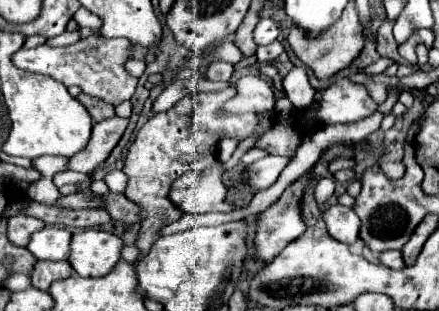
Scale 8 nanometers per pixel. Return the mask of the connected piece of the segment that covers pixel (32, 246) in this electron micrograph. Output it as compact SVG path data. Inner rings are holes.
M44 227L38 233L30 235L26 249L36 259L62 261L62 259L68 259L68 255L70 255L70 237L72 237L72 233L64 227L62 229L60 227Z

